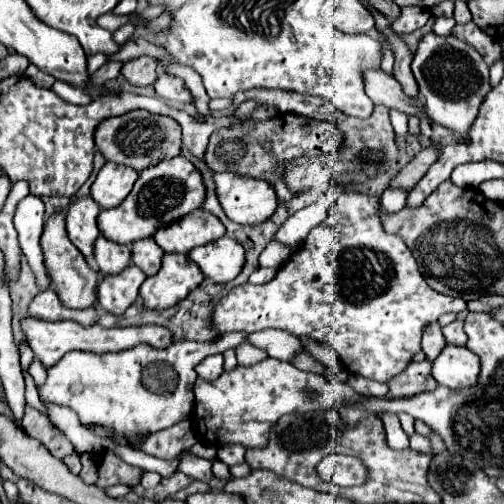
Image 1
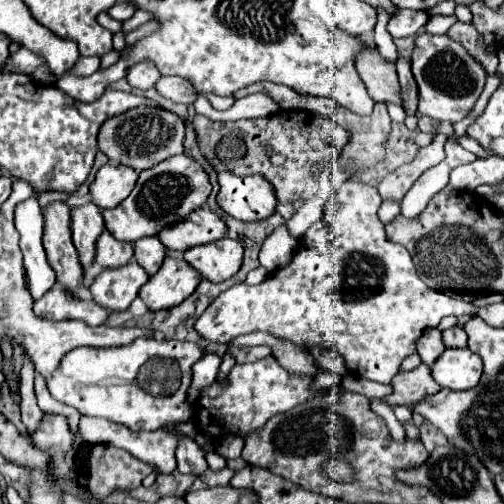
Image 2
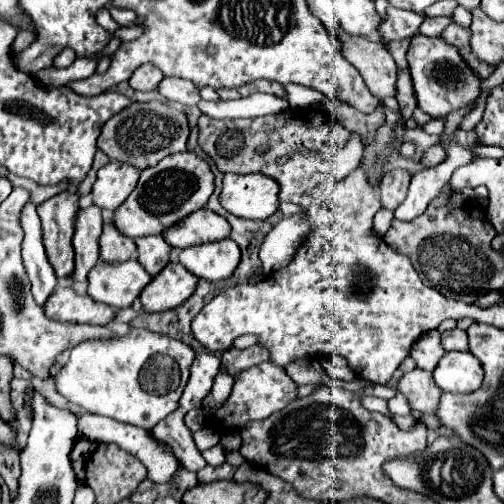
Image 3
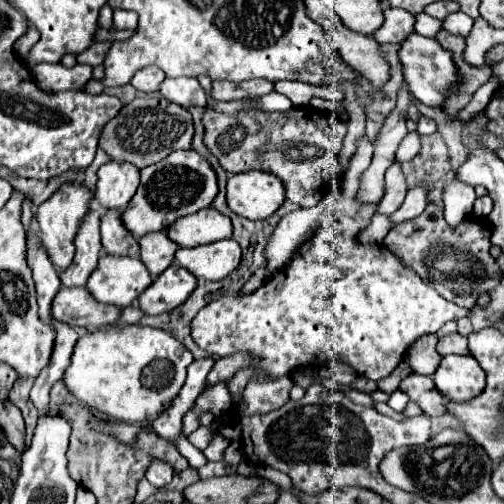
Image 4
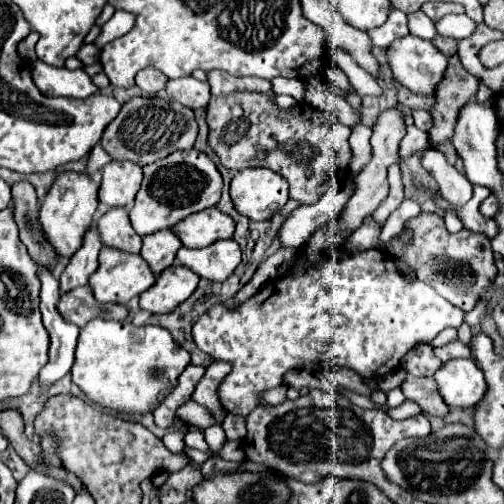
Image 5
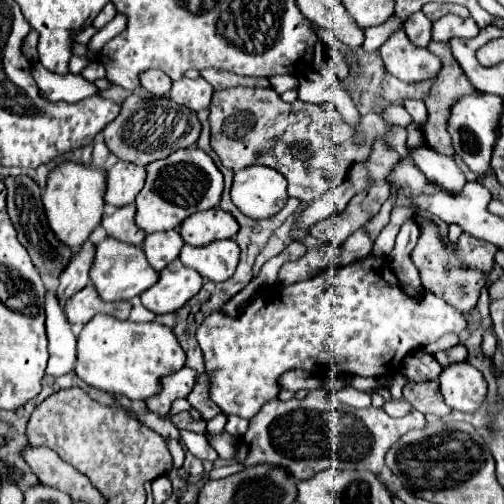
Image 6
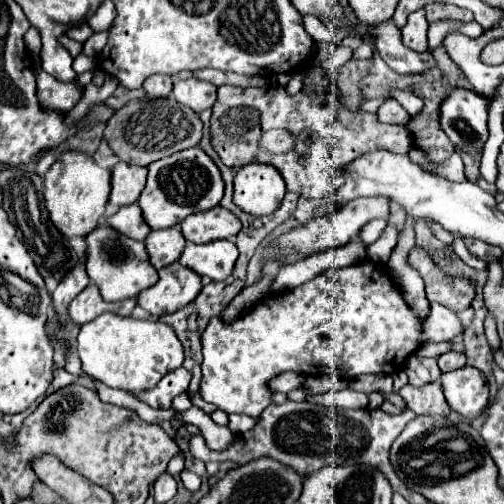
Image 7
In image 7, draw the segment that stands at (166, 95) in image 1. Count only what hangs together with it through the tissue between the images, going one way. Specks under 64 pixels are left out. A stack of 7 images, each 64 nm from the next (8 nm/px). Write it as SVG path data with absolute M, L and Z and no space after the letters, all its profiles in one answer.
M196 78L176 80L172 94L174 94L178 104L192 108L196 114L206 110L206 108L212 108L212 104L216 102L214 84L208 84L208 82L196 80Z

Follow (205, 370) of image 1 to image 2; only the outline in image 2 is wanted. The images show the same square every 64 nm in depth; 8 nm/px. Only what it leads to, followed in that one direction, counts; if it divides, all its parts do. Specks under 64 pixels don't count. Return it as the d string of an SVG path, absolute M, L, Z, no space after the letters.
M208 354L208 356L204 356L204 360L196 362L196 366L192 368L192 386L188 392L190 404L194 404L198 400L198 394L204 386L210 386L216 380L216 376L220 372L220 364L222 364L222 358L218 354Z

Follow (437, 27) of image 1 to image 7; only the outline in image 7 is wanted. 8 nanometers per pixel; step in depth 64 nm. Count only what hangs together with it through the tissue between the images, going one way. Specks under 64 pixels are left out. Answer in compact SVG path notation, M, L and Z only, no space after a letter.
M416 10L414 14L408 16L406 26L402 28L402 40L408 48L424 52L424 50L428 50L426 32L428 32L428 20L424 16L424 10Z

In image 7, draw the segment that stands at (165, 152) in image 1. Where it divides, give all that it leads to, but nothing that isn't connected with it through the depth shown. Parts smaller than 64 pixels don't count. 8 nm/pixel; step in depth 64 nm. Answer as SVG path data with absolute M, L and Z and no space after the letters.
M172 96L168 98L144 98L126 102L106 124L104 140L110 144L112 152L128 162L138 166L148 166L154 160L170 156L174 152L192 148L202 138L202 120L192 108L178 104Z

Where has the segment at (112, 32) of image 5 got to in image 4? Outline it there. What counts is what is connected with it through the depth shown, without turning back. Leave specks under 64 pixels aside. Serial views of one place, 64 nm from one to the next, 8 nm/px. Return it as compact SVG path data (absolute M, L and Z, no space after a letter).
M114 10L114 28L116 28L116 30L134 30L136 24L138 24L136 12Z

